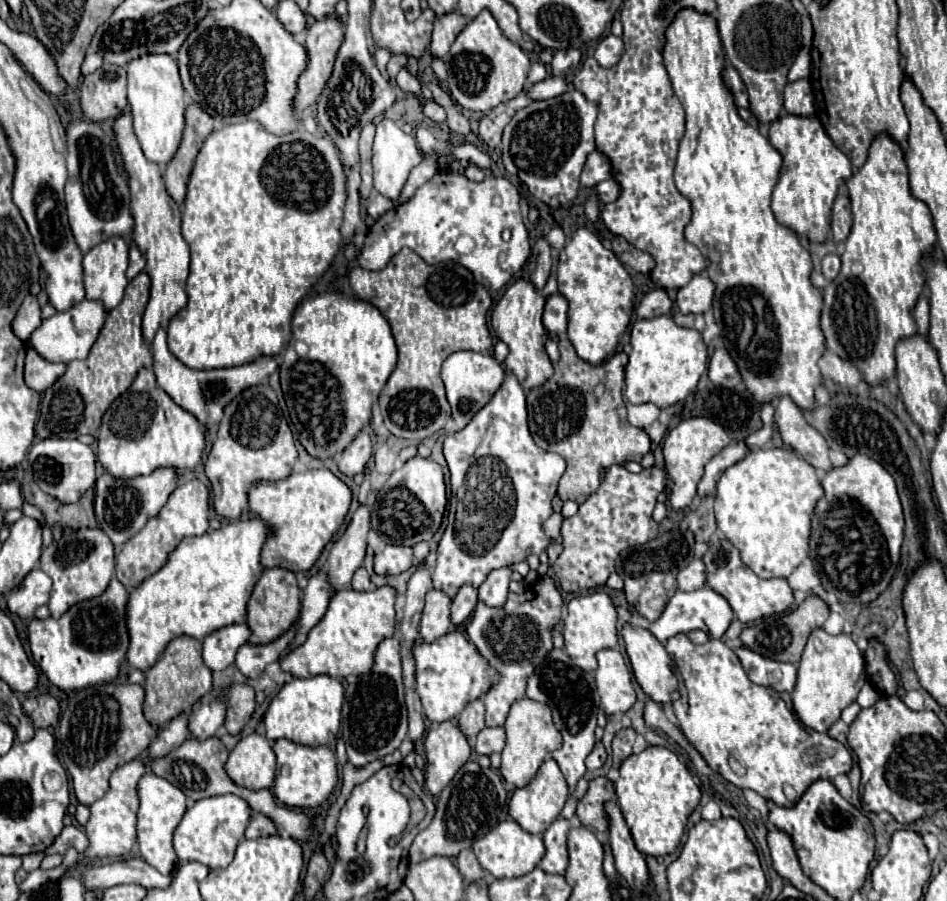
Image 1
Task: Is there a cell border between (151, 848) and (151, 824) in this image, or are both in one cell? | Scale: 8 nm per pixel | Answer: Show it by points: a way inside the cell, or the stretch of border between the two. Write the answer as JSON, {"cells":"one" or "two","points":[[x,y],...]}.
{"cells":"one","points":[[154,835]]}

